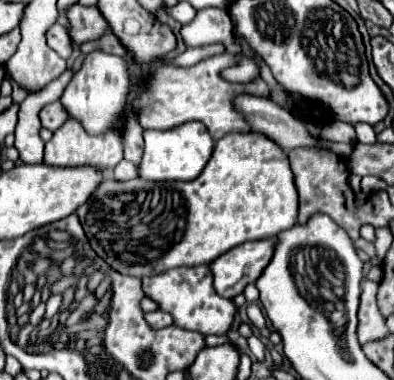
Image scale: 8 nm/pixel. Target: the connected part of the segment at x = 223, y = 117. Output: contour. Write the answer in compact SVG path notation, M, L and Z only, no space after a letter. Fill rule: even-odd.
M216 55L208 57L194 67L176 67L176 65L160 65L152 71L152 77L148 81L146 91L138 97L136 105L140 111L140 125L144 129L172 129L188 121L202 121L210 135L218 141L228 133L248 133L250 123L246 121L244 129L244 115L236 109L234 99L238 95L260 95L270 99L270 87L262 77L250 81L250 83L230 83L222 79L222 71L226 67L234 67L238 63L238 55Z

